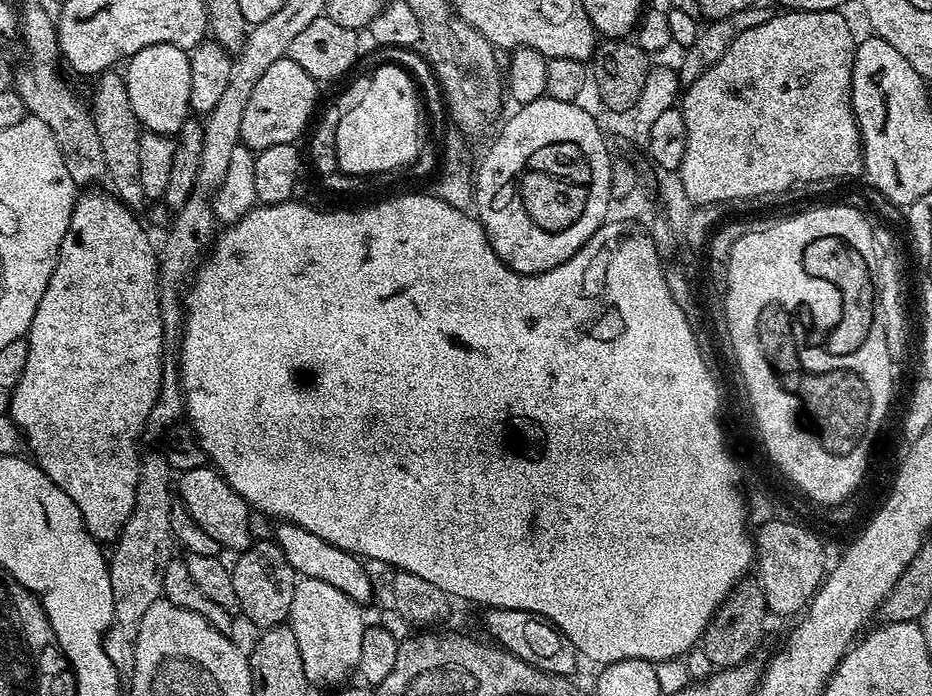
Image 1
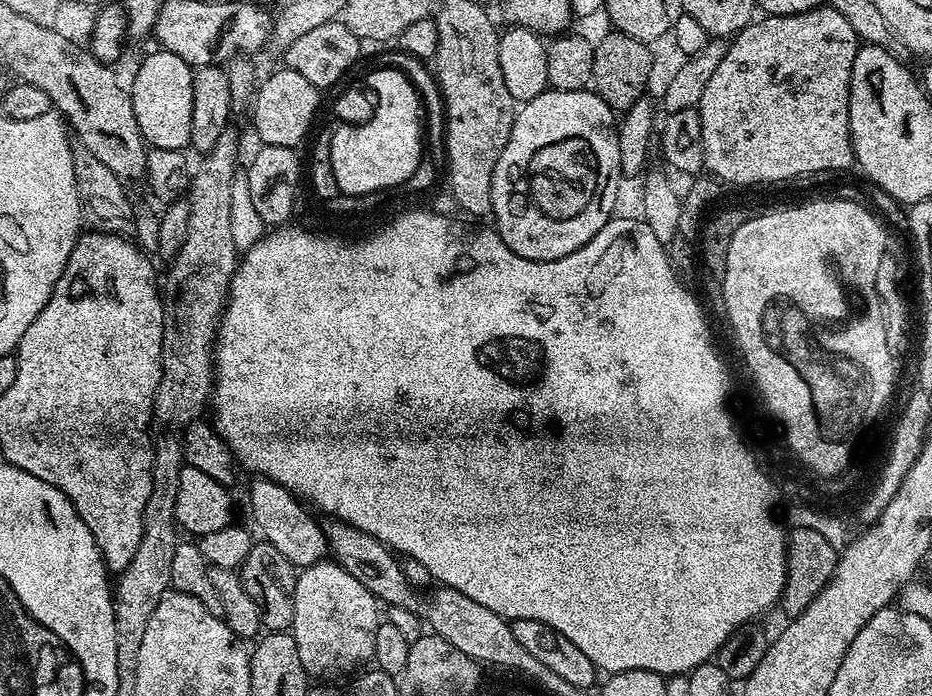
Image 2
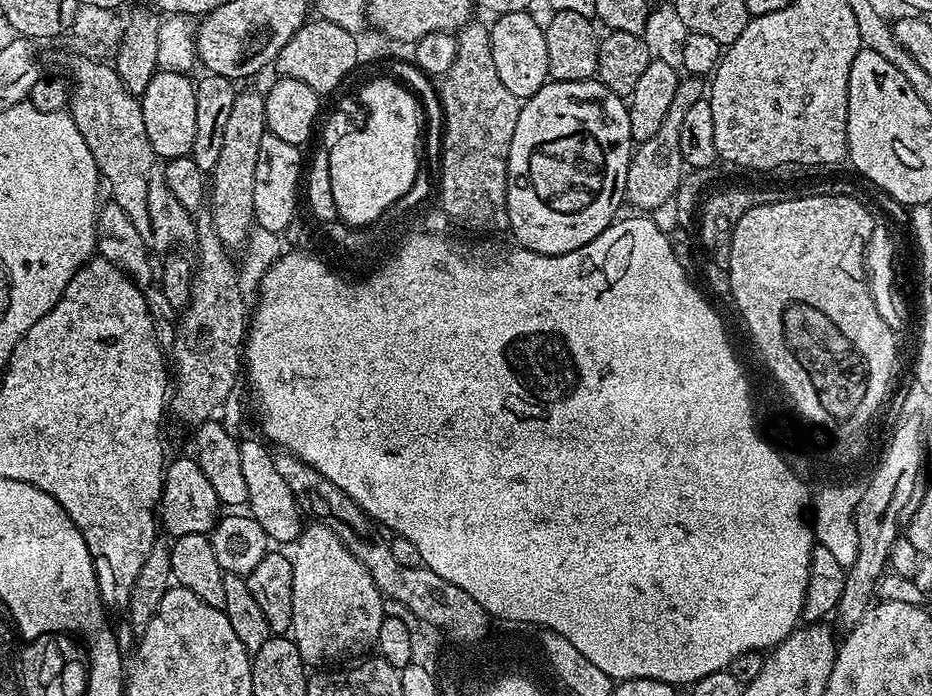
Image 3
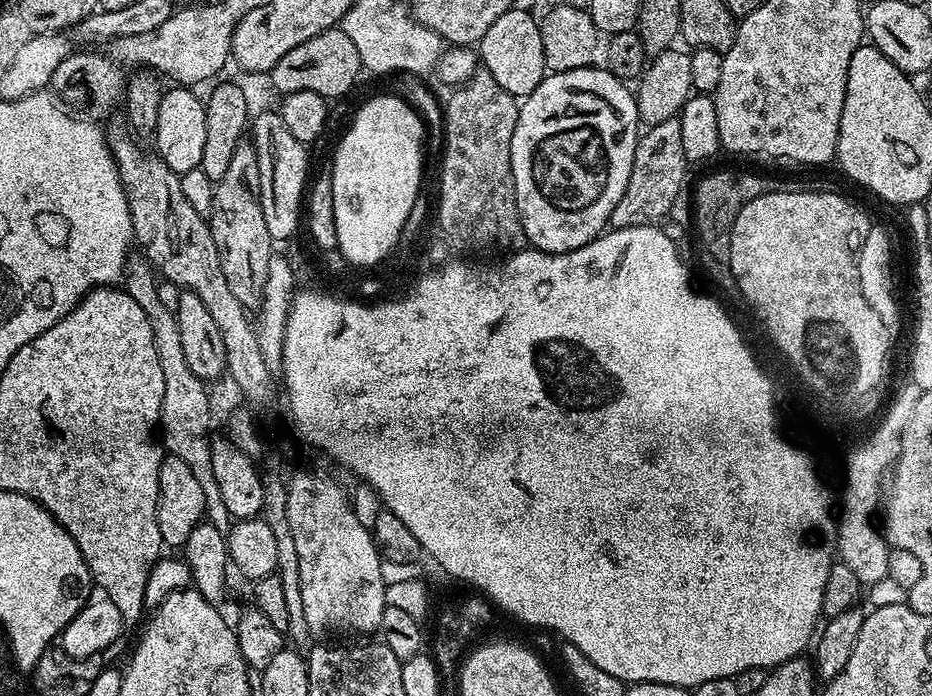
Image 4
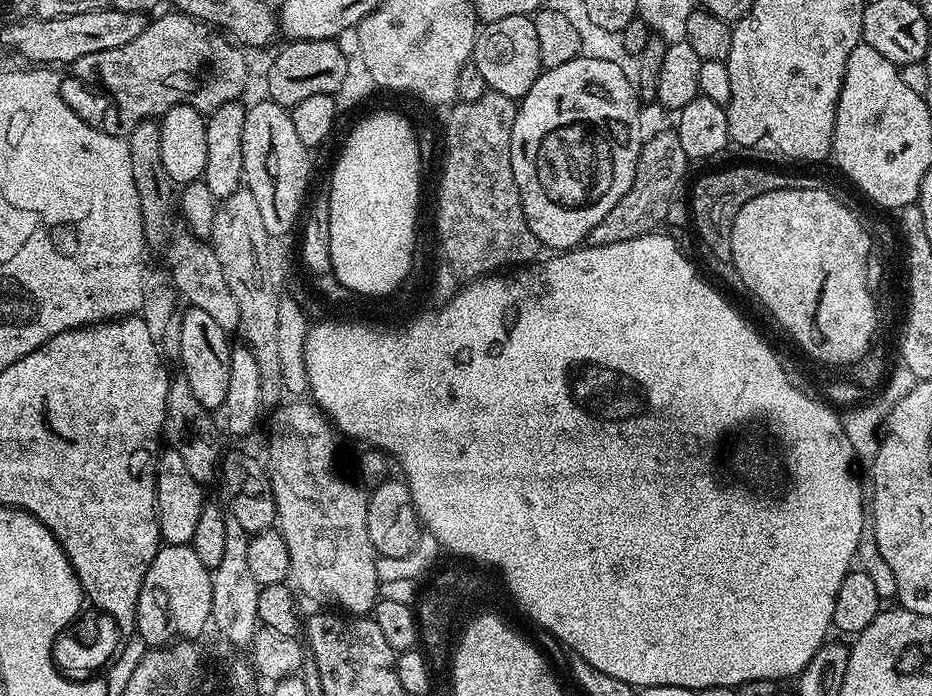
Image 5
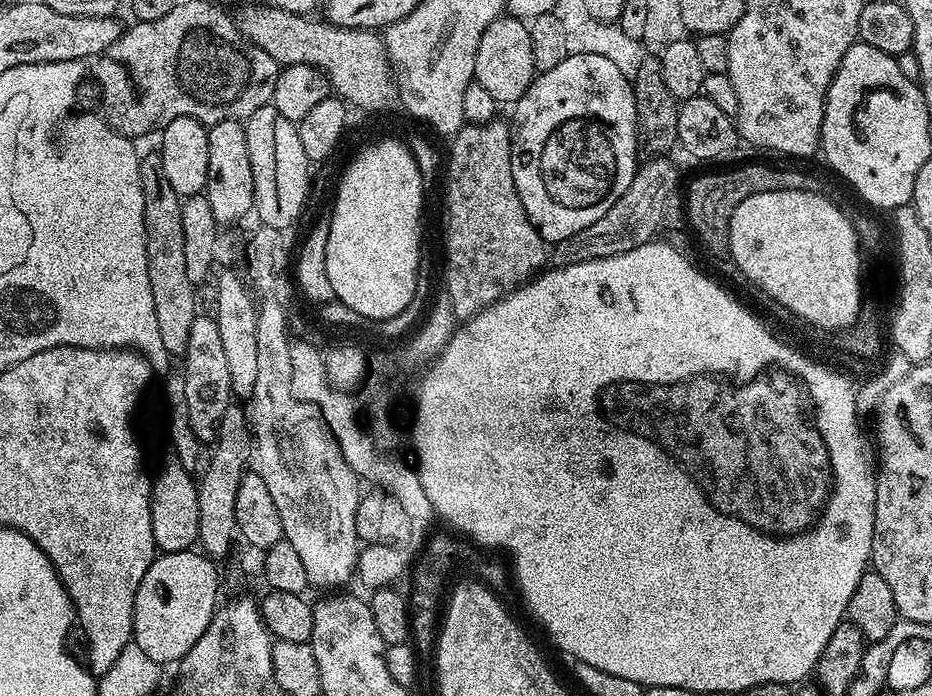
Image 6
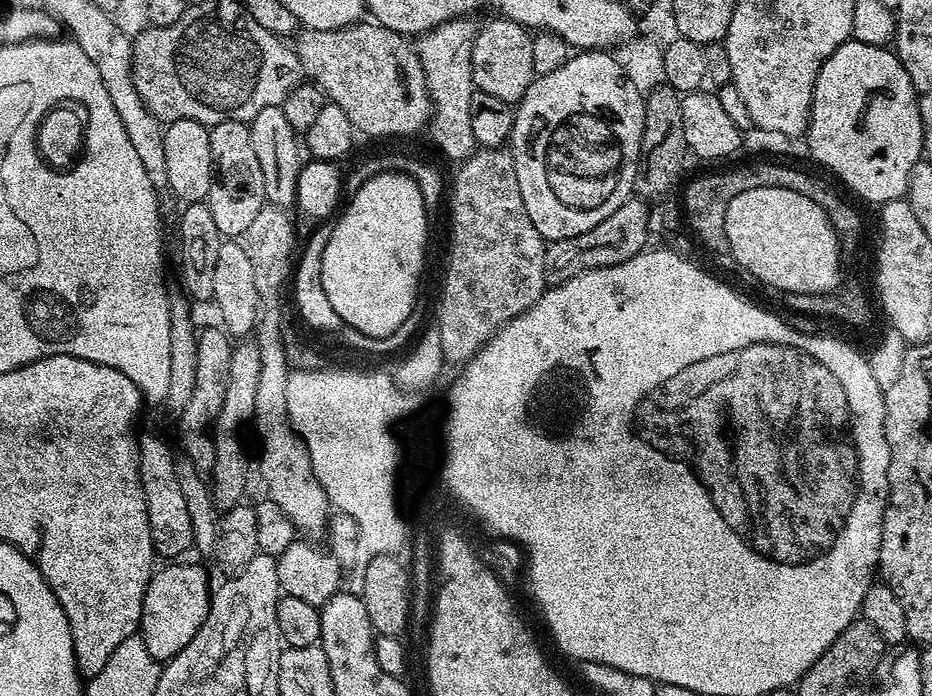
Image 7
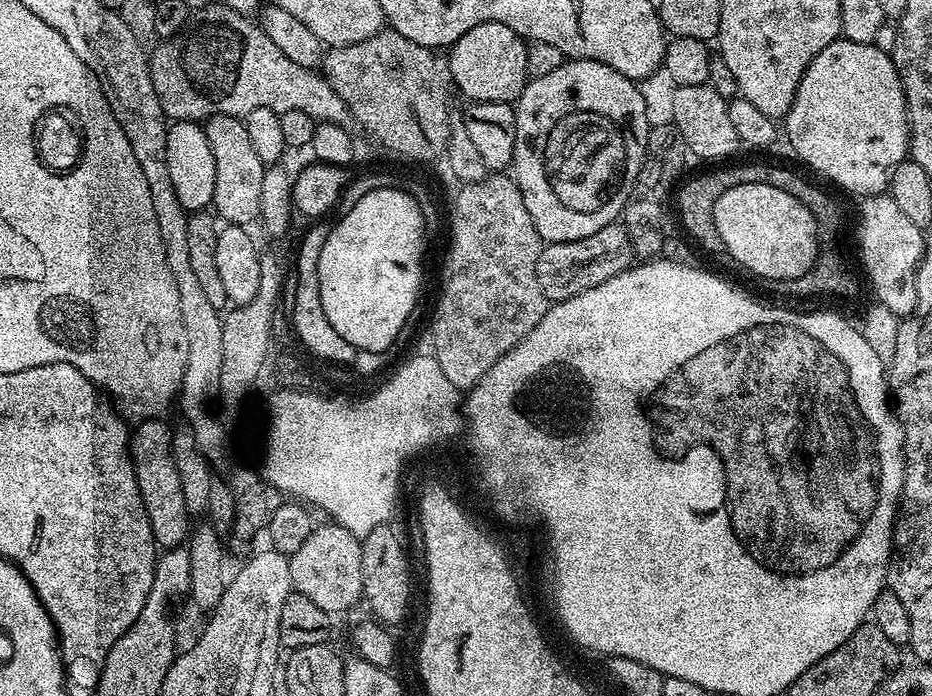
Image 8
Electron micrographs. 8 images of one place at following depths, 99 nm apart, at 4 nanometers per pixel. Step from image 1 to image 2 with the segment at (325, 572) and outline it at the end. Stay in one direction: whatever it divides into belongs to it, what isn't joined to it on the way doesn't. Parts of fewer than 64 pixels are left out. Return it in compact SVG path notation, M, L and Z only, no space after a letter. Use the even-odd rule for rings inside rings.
M256 478L253 481L248 488L248 508L252 511L253 522L256 523L255 531L260 531L264 535L261 536L263 543L274 546L274 550L278 550L278 554L282 554L282 558L286 558L297 570L321 563L330 552L321 521L317 518L315 520L311 516L313 513L297 496L278 482L263 478Z

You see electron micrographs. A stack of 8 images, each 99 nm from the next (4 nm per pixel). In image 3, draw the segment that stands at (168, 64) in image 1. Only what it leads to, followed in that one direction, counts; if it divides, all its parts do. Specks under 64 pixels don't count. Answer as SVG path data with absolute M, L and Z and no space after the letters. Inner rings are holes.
M158 70L154 78L150 78L150 86L146 86L139 101L142 106L142 118L146 121L146 134L150 138L150 146L154 146L154 154L164 162L191 156L198 118L196 85L193 77L183 72Z

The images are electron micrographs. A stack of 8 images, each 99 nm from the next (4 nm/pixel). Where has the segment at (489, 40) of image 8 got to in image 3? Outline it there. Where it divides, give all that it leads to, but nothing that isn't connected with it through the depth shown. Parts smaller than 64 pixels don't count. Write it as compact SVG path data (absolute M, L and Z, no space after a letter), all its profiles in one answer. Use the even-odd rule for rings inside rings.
M531 11L501 12L490 24L490 50L494 53L494 66L506 90L520 101L525 101L549 83L546 62L546 34L544 24L532 17Z

